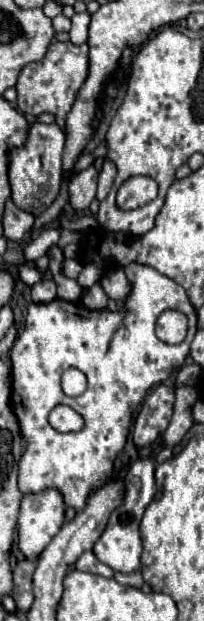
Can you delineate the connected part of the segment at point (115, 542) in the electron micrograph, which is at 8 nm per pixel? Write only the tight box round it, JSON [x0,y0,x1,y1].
[94,443,166,573]

